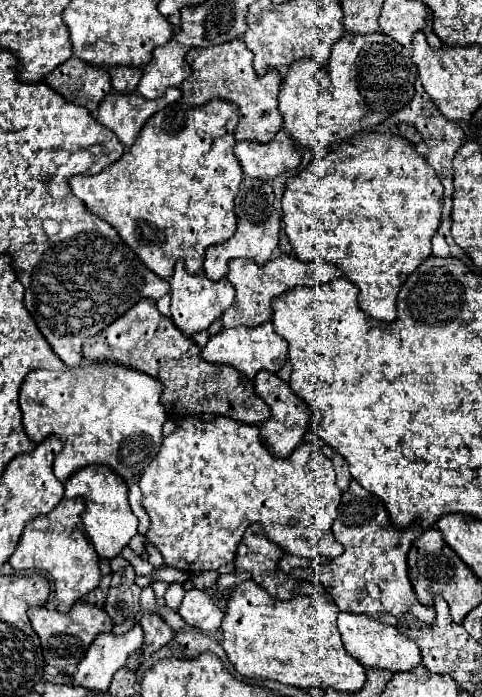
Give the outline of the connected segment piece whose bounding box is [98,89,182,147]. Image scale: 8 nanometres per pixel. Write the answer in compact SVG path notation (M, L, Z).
M168 89L164 97L156 101L148 101L140 95L130 95L130 93L116 93L112 91L110 95L104 97L98 109L98 121L100 125L108 127L124 147L132 147L140 129L144 123L160 109L166 105L178 101L182 97L180 89Z

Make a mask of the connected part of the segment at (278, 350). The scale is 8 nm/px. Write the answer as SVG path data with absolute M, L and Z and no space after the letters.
M264 323L260 327L236 327L236 329L222 329L220 333L212 335L208 345L202 349L202 357L216 365L230 365L238 369L244 377L254 379L254 375L262 369L278 373L288 359L288 343L274 331L272 323Z

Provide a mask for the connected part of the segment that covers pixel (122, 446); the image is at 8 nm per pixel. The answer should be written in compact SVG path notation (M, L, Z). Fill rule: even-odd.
M82 363L78 367L68 367L64 373L36 369L26 375L26 381L20 389L20 409L26 435L40 443L48 435L62 439L64 449L54 459L54 475L64 483L72 473L88 465L106 465L120 479L128 481L140 477L146 465L158 455L162 445L162 425L166 421L164 407L160 405L162 383L154 377L112 363Z

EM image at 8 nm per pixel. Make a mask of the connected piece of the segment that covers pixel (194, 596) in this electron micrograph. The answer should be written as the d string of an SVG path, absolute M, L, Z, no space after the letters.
M200 589L186 591L180 605L180 615L190 627L196 627L200 631L216 631L224 617L212 595Z

